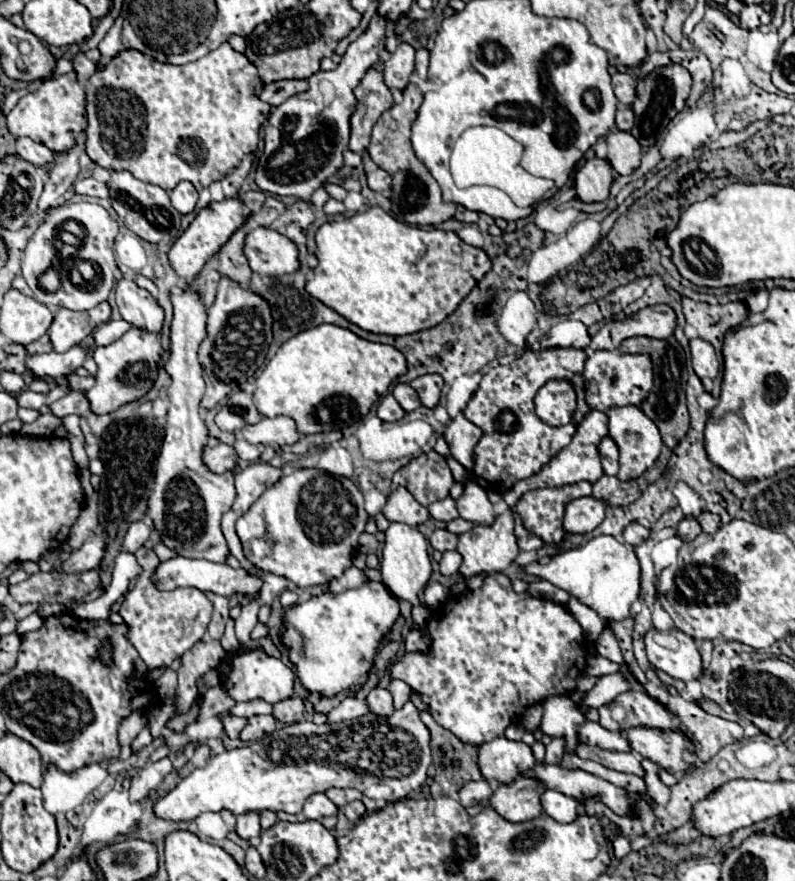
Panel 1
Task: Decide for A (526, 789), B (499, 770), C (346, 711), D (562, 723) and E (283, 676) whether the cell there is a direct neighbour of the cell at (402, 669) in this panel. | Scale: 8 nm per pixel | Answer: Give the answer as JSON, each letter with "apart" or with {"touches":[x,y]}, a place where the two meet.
{"A":"apart","B":{"touches":[490,740]},"C":"apart","D":{"touches":[555,695]},"E":"apart"}

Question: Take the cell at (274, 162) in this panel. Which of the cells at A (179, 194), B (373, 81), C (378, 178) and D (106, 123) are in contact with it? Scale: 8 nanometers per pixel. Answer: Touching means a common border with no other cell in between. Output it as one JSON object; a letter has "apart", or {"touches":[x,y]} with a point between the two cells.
{"A":"apart","B":{"touches":[356,108]},"C":"apart","D":{"touches":[266,121]}}

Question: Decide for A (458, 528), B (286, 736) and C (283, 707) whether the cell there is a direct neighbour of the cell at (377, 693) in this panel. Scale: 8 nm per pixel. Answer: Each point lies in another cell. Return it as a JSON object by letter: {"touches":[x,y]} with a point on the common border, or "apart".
{"A":"apart","B":{"touches":[381,715]},"C":"apart"}

